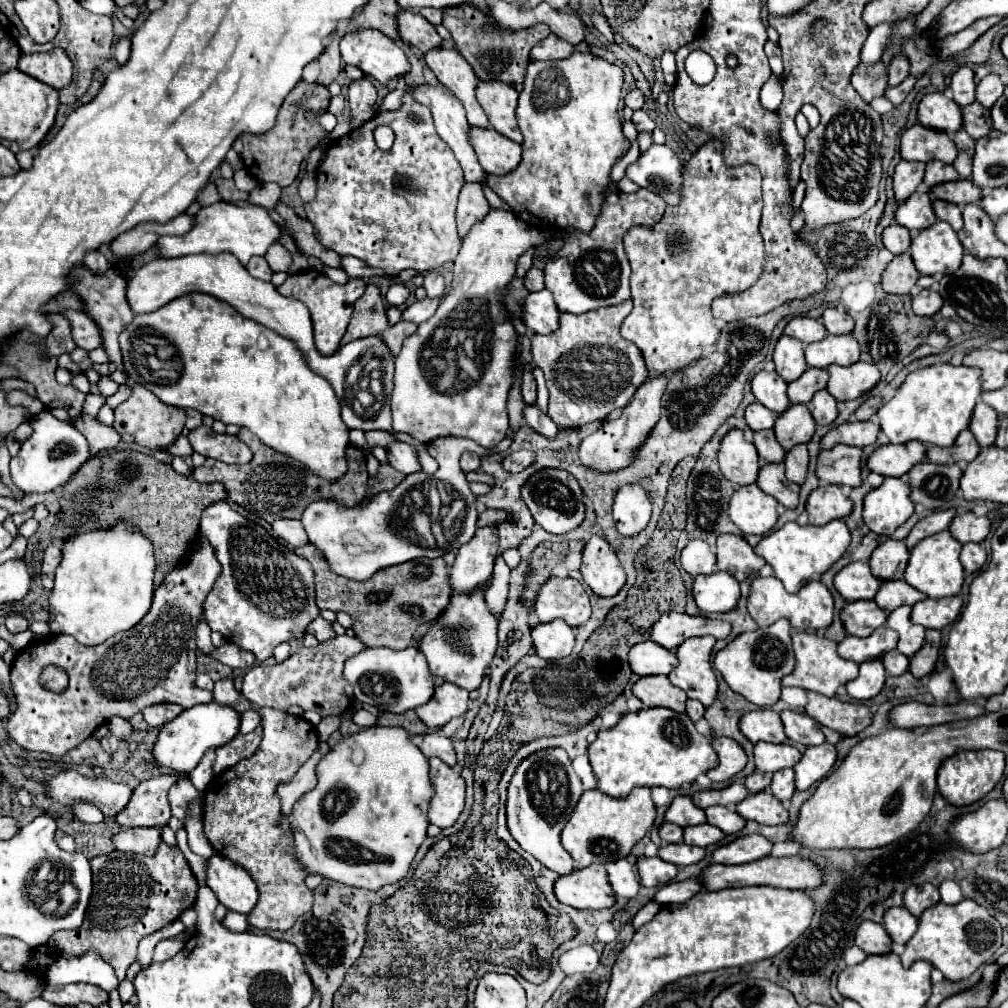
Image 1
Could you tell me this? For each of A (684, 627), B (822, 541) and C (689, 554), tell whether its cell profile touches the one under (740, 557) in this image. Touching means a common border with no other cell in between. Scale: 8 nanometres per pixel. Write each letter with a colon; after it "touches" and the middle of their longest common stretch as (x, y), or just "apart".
A: apart
B: touches (760, 555)
C: touches (716, 558)

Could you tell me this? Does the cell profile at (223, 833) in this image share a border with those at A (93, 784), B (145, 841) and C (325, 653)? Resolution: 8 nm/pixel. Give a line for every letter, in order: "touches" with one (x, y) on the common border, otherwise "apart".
A: apart
B: apart
C: touches (272, 707)

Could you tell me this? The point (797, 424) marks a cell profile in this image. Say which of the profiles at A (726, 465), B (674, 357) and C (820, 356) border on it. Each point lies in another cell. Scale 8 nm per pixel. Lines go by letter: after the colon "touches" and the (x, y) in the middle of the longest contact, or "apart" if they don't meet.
A: apart
B: apart
C: apart

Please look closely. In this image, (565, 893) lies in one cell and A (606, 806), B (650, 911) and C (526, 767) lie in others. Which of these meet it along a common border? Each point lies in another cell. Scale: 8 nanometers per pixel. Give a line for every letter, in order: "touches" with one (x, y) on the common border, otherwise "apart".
A: touches (591, 864)
B: apart
C: touches (568, 873)

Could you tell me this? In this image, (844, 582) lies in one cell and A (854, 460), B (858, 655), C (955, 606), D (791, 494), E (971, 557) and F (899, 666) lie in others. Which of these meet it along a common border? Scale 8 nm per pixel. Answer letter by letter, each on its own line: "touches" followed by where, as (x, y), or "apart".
A: apart
B: apart
C: apart
D: apart
E: apart
F: apart

